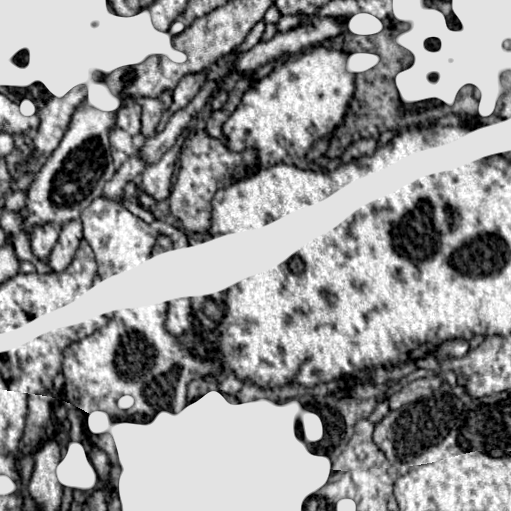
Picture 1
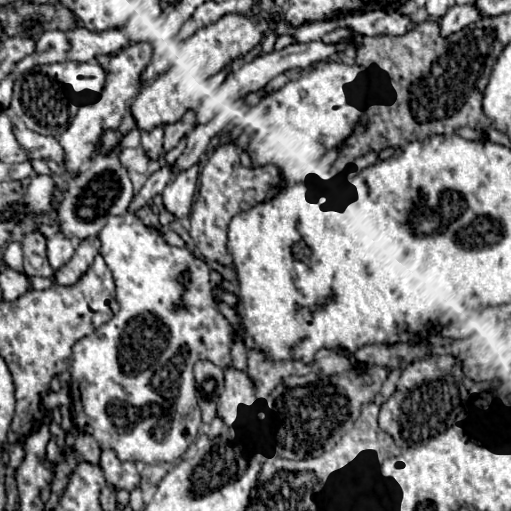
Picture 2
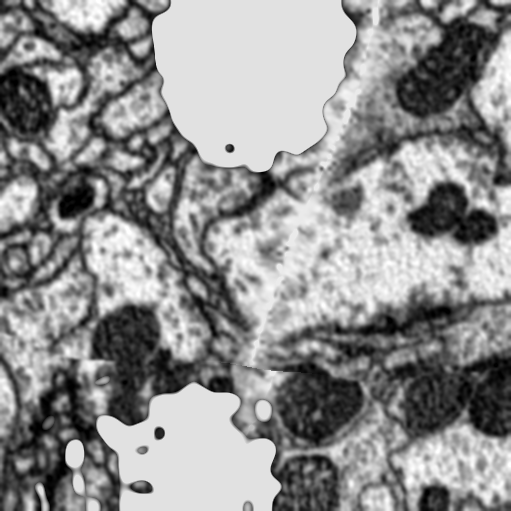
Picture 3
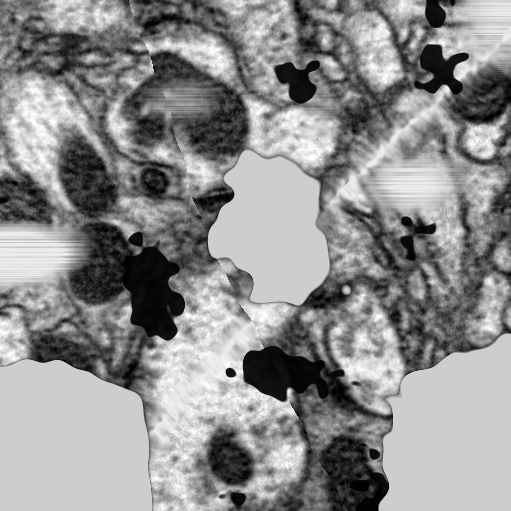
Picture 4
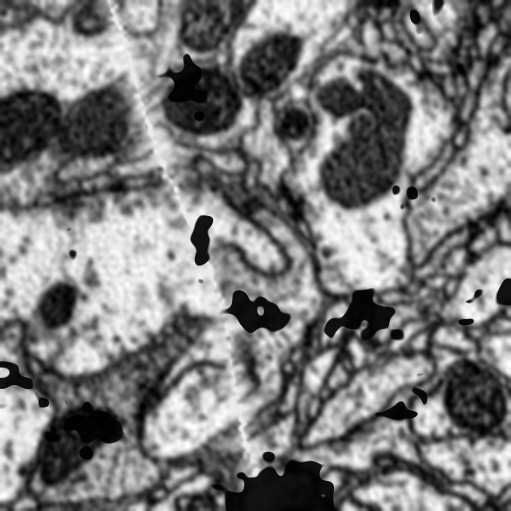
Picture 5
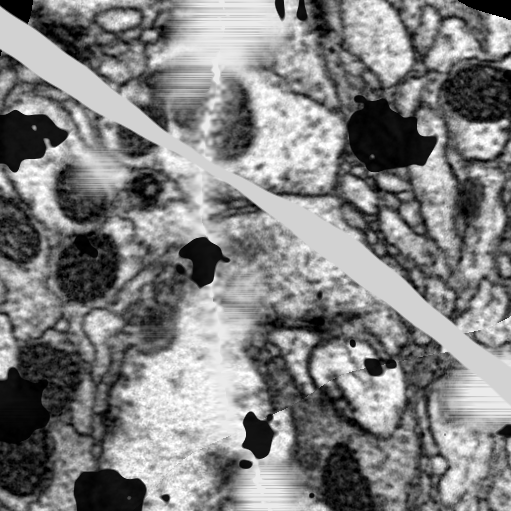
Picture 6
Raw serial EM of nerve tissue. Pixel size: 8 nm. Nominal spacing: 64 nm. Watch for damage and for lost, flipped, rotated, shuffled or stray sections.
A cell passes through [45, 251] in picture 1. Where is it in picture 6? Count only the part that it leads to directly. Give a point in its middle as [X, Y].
[351, 63]

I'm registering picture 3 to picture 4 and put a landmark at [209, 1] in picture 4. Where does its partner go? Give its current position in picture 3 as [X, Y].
[45, 387]

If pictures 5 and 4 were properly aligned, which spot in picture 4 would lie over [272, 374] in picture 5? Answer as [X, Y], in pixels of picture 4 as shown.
[381, 271]

